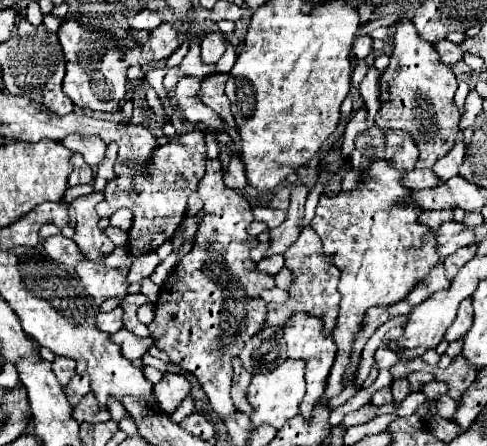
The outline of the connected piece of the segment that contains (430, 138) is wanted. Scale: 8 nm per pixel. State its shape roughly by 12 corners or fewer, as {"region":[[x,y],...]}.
{"region":[[395,23],[379,129],[409,131],[417,169],[457,141],[455,73]]}

